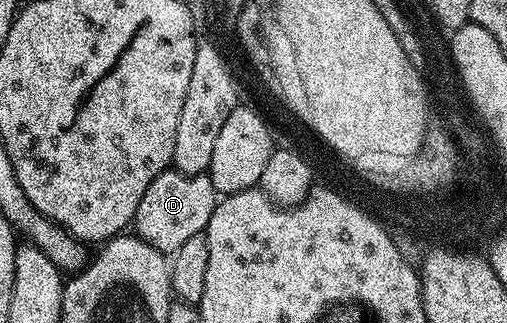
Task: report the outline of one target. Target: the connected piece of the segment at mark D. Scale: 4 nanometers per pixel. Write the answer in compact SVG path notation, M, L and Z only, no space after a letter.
M170 169L159 173L159 177L147 185L147 193L143 193L143 201L139 201L131 227L137 238L147 241L155 249L176 253L188 239L204 232L218 202L217 190L208 174L184 175L182 171Z

